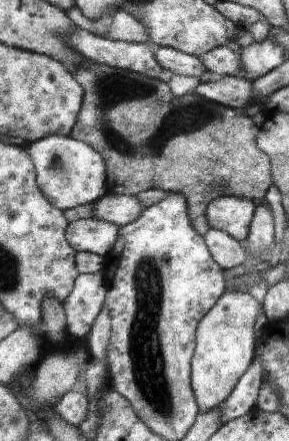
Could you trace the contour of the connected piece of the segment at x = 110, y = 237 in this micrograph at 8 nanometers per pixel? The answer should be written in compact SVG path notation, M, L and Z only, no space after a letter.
M96 218L68 223L68 242L79 252L92 252L106 257L117 242L120 227Z

